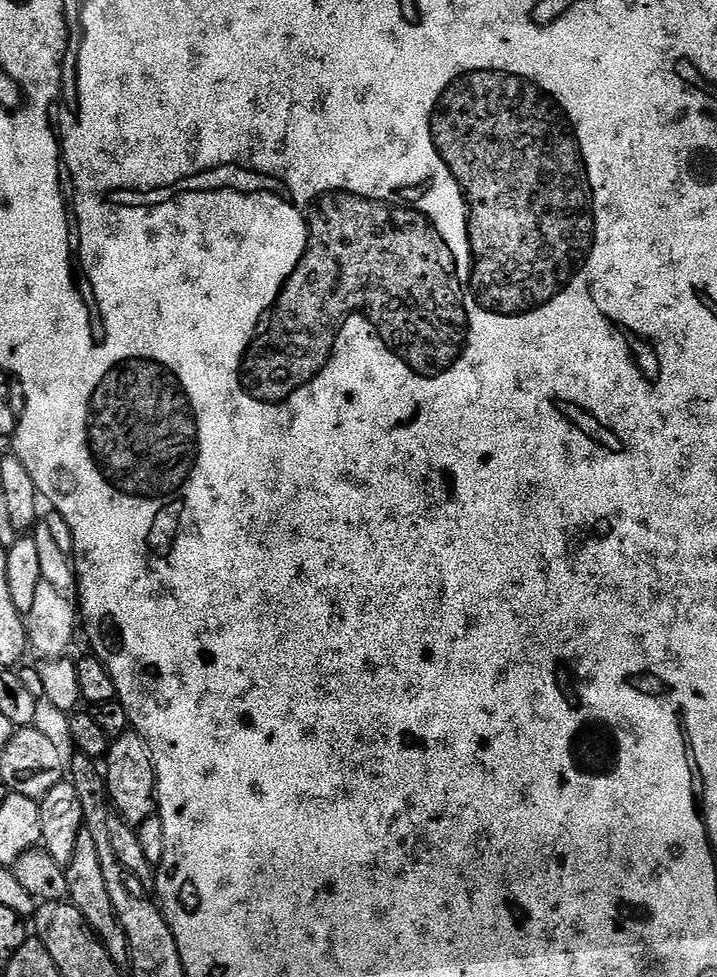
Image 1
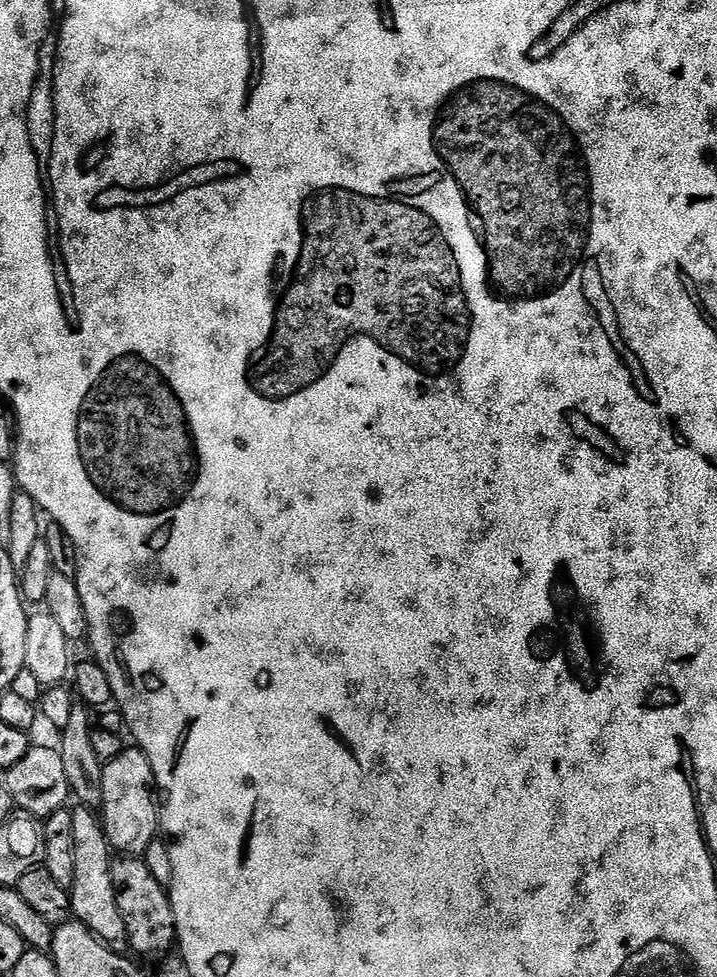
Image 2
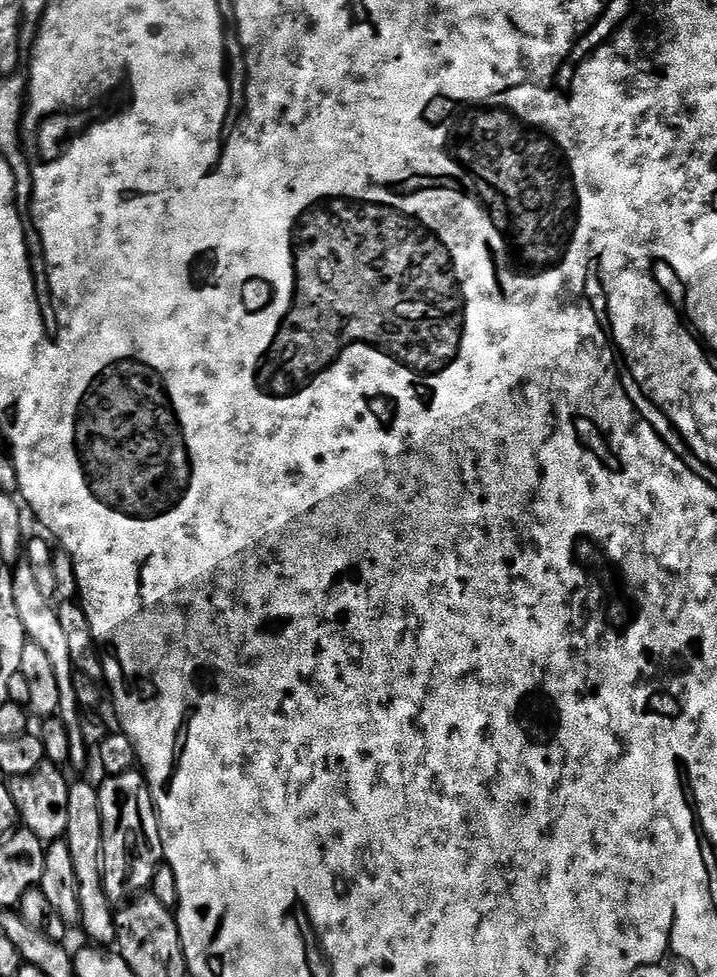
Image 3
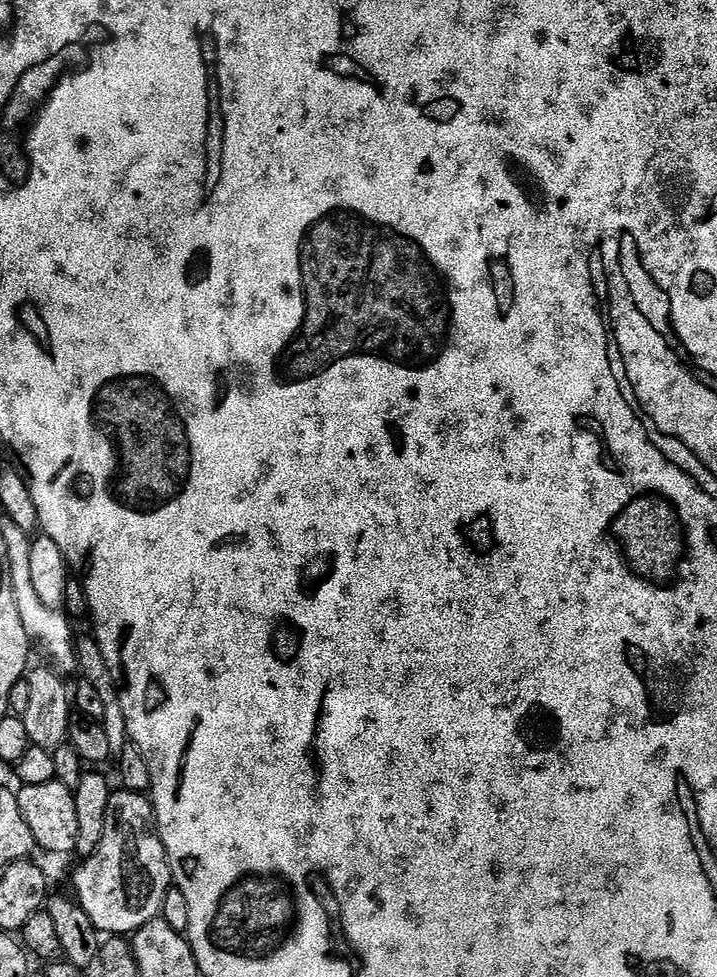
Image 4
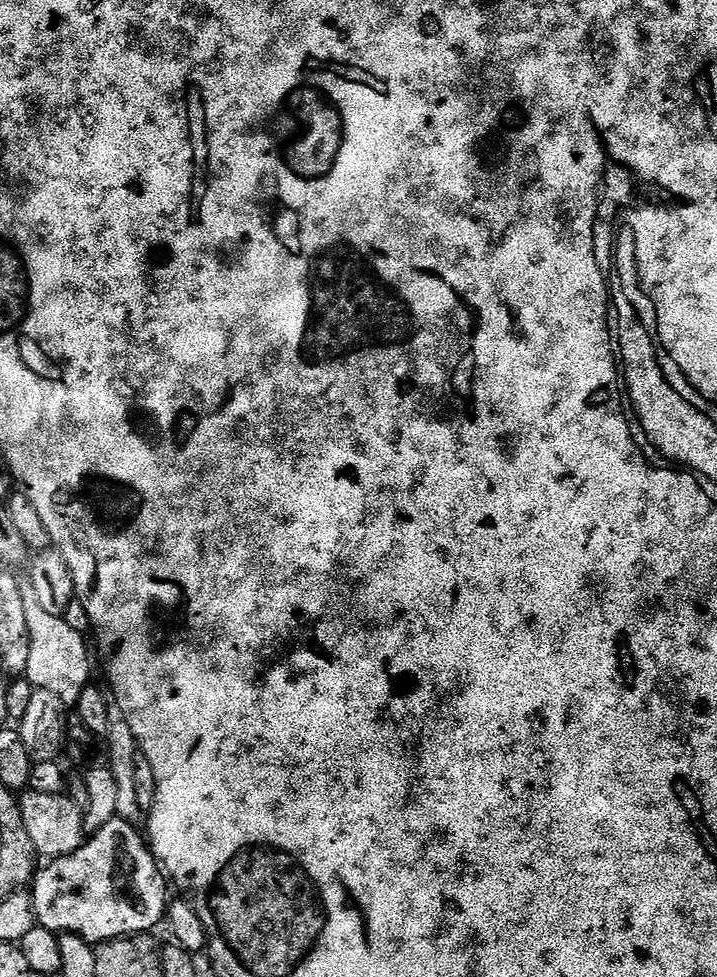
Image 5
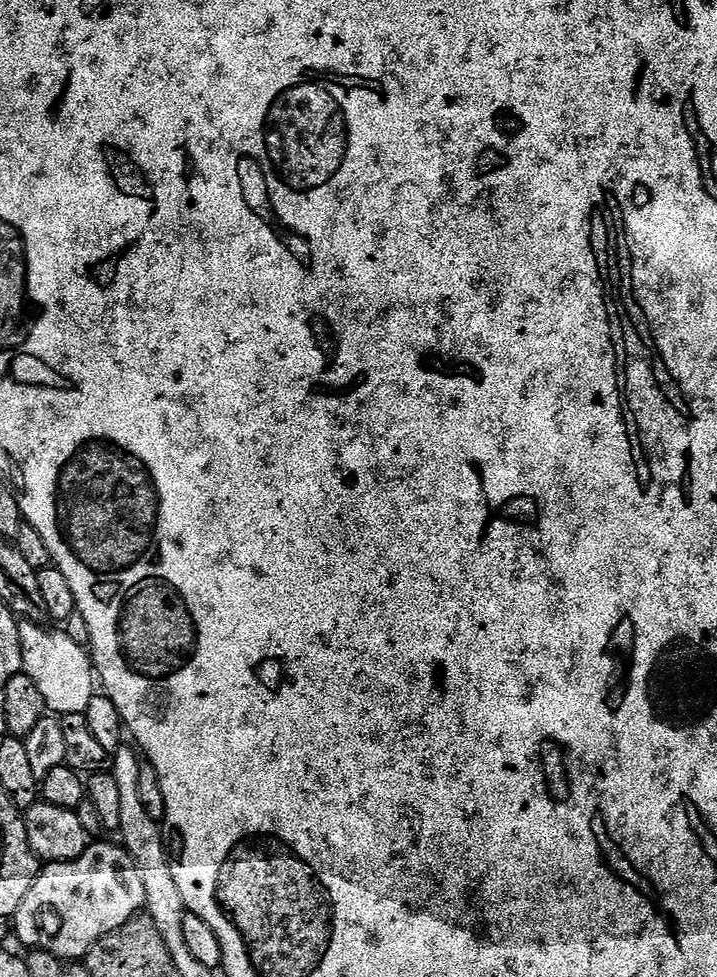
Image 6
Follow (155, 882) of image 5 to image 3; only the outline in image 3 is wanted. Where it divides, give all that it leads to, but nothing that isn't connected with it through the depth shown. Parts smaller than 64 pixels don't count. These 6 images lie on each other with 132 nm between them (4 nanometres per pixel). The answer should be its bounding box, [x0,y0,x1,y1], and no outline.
[99,770,164,906]

